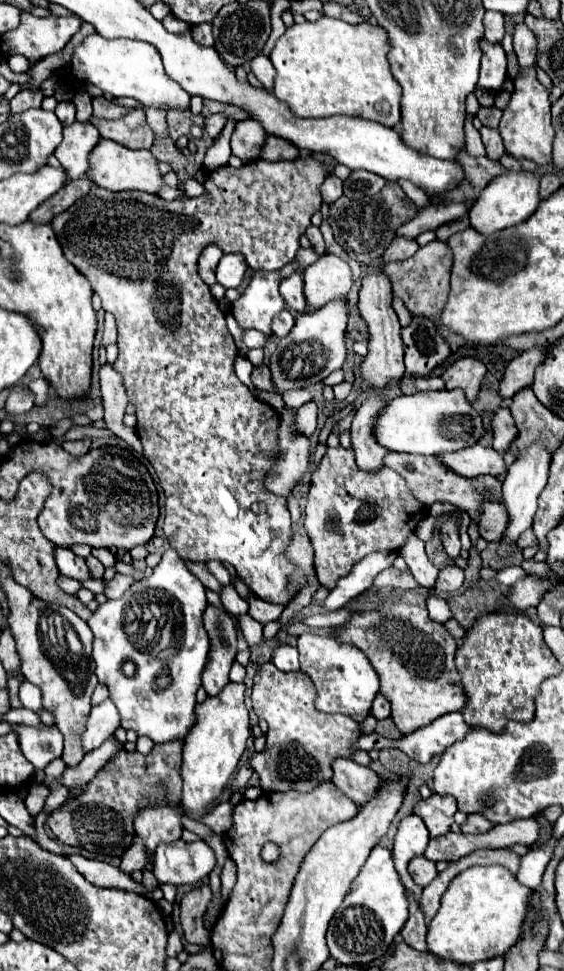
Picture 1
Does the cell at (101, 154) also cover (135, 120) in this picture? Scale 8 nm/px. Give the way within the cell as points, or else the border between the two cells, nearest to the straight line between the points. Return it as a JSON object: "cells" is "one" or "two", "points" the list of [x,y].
{"cells":"two","points":[[102,137],[109,140],[114,140],[115,142],[118,142],[119,144],[126,146],[127,148],[150,150]]}

